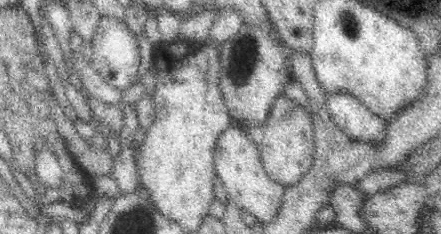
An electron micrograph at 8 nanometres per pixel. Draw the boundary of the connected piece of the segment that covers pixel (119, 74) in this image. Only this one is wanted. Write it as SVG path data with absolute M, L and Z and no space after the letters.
M111 16L100 17L90 45L90 63L107 84L124 92L138 82L137 76L139 76L140 68L138 37L129 29L124 19Z

